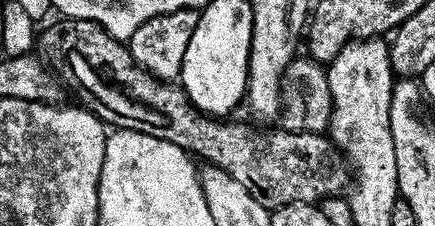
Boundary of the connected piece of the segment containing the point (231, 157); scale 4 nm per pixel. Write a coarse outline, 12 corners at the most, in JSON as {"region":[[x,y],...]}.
{"region":[[90,20],[35,41],[52,75],[114,129],[222,168],[259,206],[340,196],[319,132],[210,118]]}

